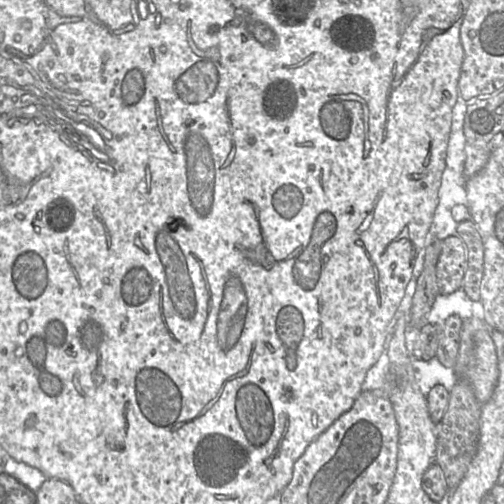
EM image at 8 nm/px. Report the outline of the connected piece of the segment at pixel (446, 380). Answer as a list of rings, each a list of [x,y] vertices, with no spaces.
[[[436,356],[428,361],[412,360],[412,367],[415,381],[425,397],[435,385],[442,385],[450,392],[458,380],[454,367],[444,367]]]

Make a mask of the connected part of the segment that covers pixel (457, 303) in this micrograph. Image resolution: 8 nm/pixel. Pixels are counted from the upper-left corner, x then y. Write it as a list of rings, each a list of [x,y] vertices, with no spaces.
[[[460,287],[448,295],[439,294],[431,310],[426,316],[426,324],[441,325],[451,315],[461,319],[476,317],[484,320],[483,305],[480,301],[472,301]]]

